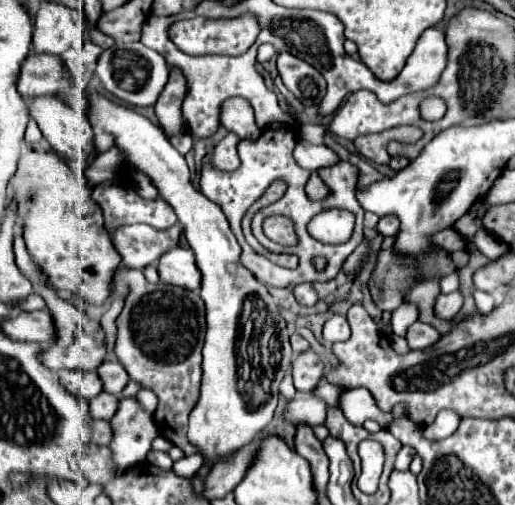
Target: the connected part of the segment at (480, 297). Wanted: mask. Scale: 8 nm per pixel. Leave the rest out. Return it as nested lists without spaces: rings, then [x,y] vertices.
[[[475,291],[475,293],[473,293],[473,297],[475,297],[475,305],[477,305],[479,313],[491,313],[491,309],[495,307],[495,301],[493,301],[493,297],[491,297],[489,293]]]

